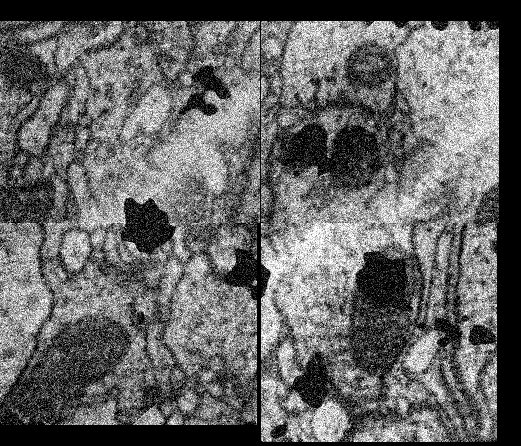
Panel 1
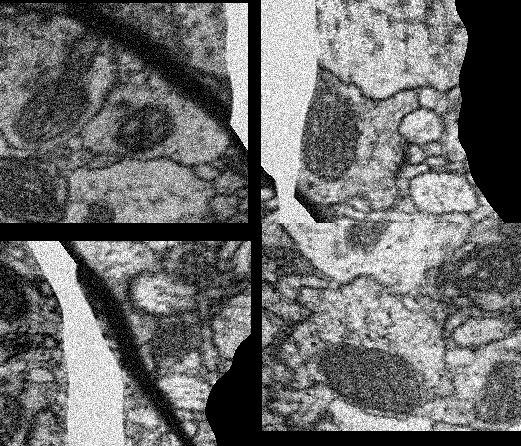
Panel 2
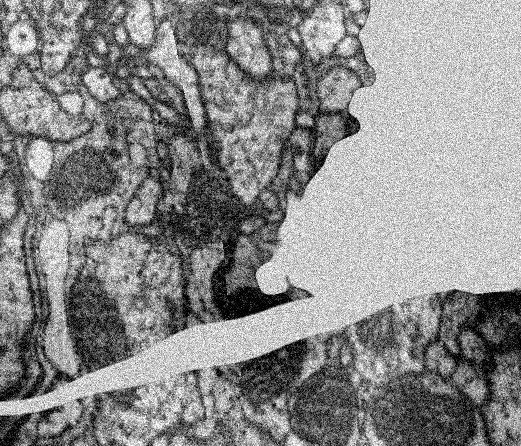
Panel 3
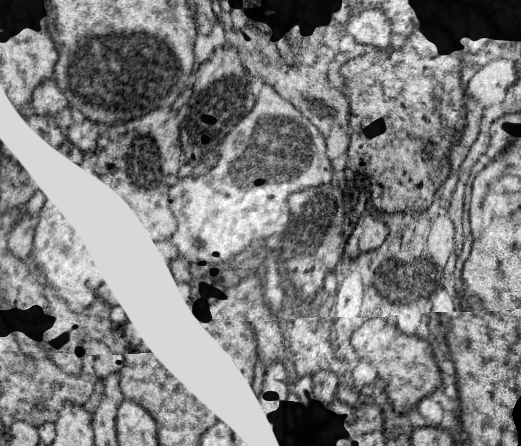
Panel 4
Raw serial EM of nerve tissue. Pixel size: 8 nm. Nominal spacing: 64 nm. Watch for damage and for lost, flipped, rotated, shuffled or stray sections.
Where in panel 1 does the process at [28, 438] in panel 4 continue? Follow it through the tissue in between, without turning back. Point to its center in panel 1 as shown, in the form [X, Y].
[75, 252]

